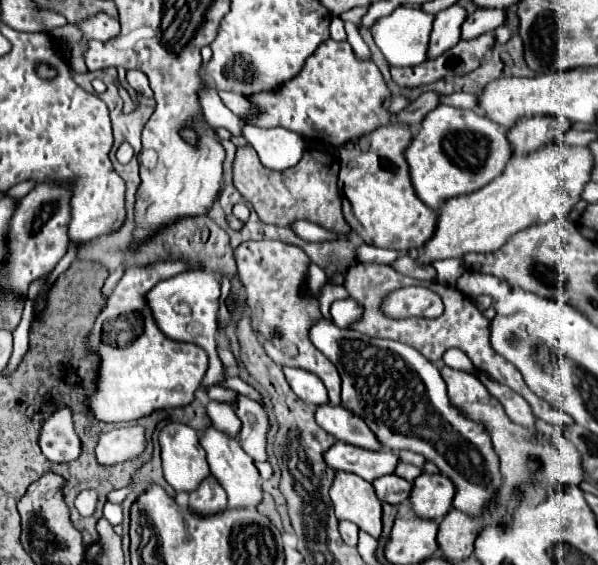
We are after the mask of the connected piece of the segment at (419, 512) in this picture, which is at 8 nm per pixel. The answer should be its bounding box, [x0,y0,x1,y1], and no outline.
[409,472,455,520]

